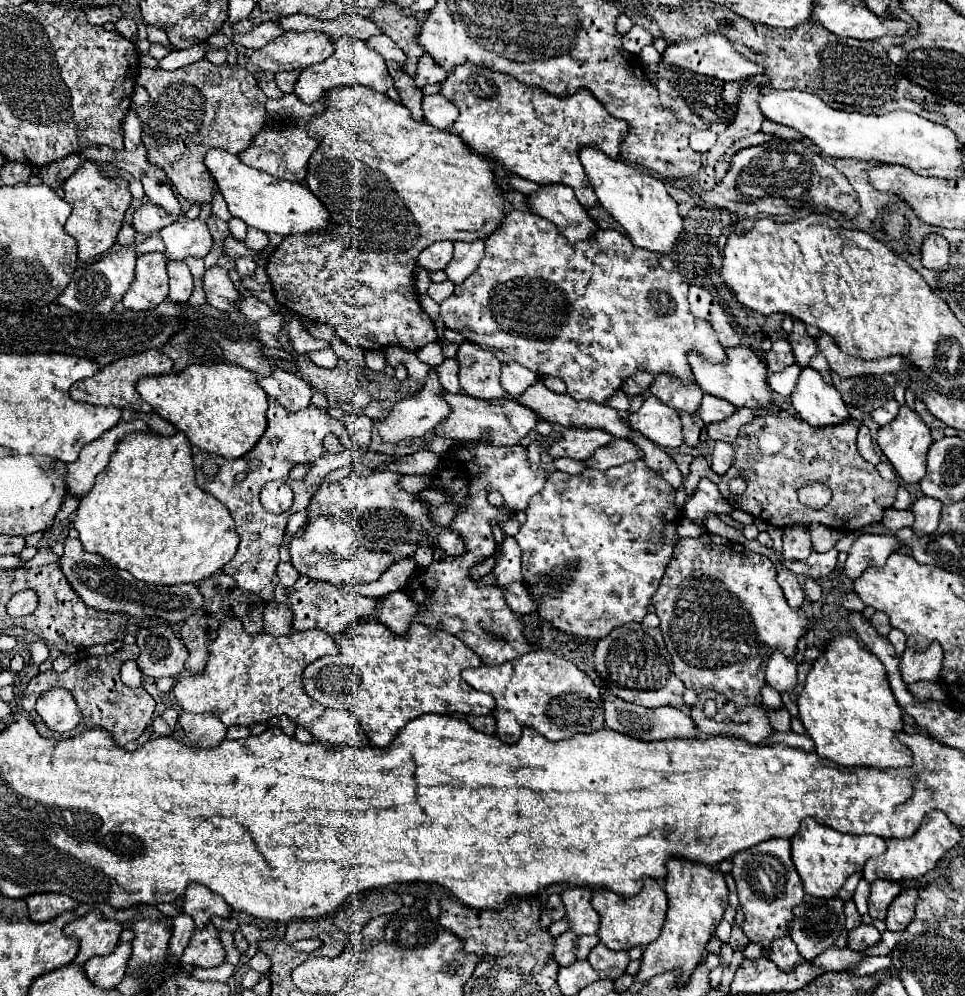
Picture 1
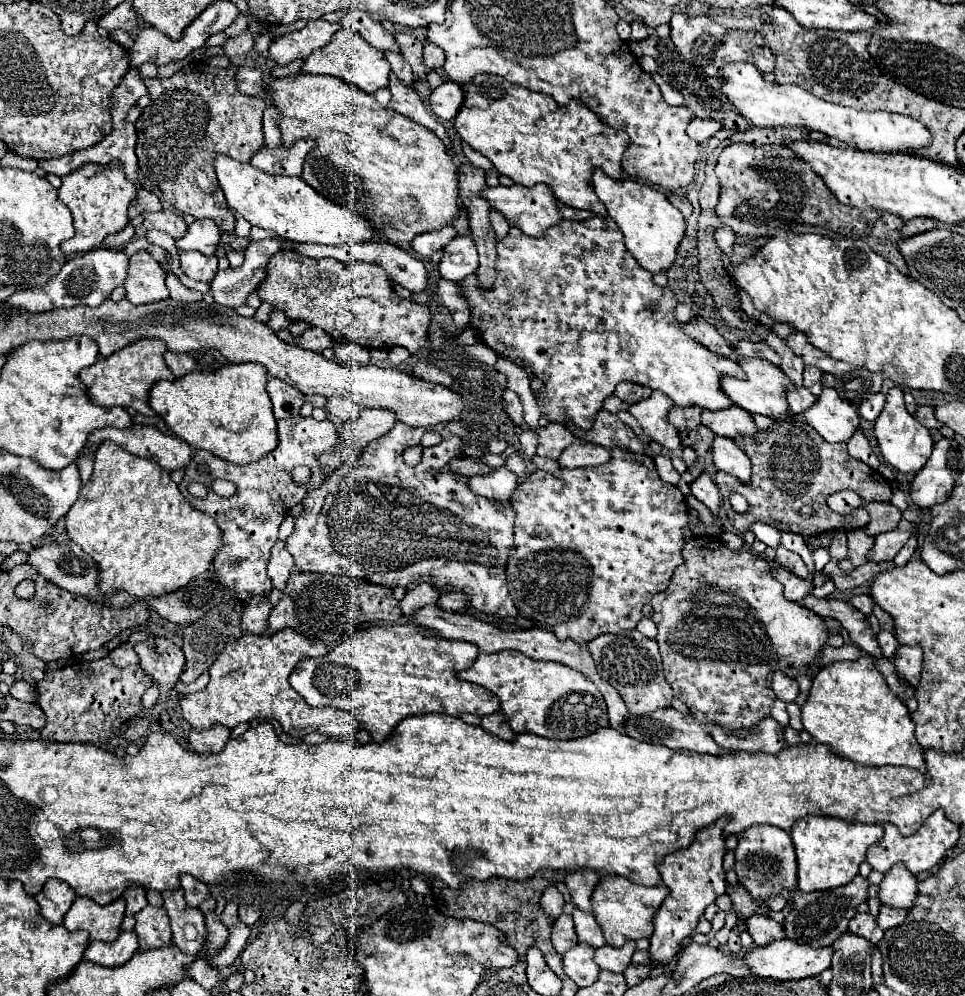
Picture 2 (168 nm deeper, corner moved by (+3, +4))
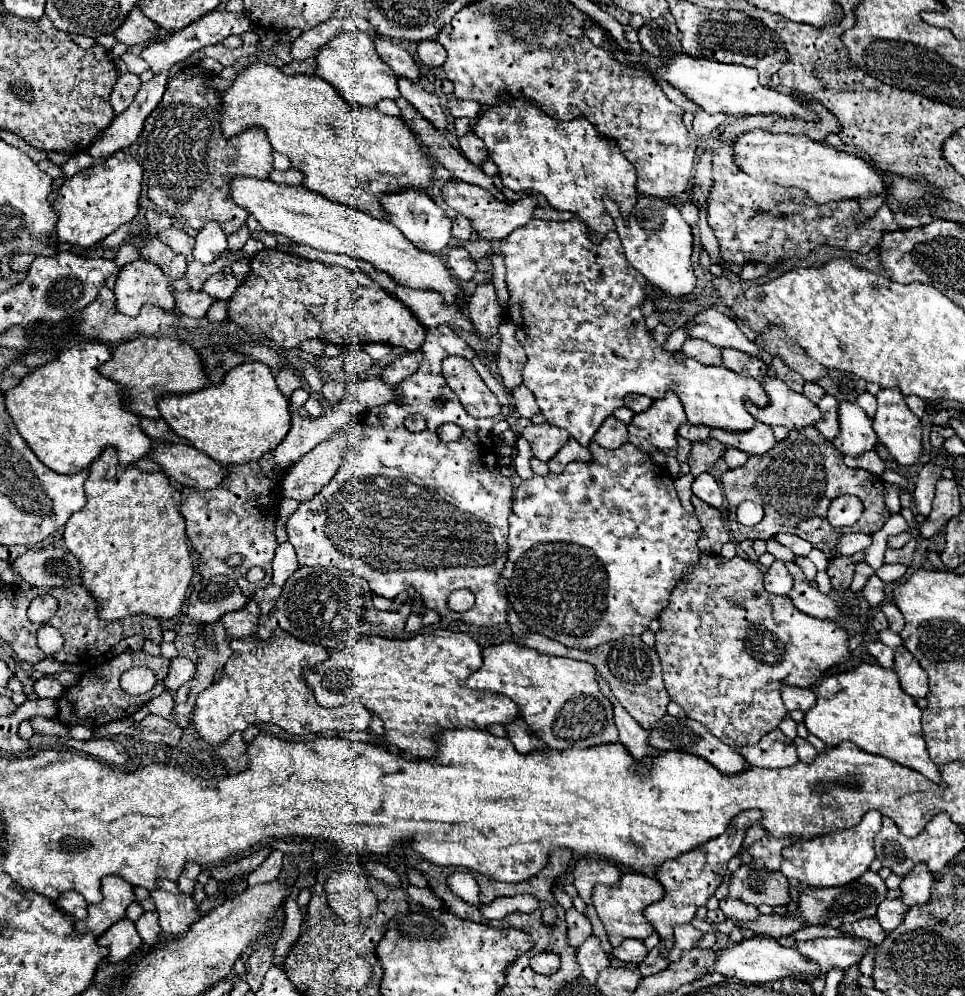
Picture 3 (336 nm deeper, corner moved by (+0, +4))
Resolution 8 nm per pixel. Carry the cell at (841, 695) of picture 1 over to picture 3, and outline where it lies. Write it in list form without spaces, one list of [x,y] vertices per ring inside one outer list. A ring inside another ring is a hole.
[[[860,664],[850,672],[826,676],[822,686],[816,690],[816,706],[806,712],[804,724],[808,732],[818,736],[826,746],[836,746],[844,740],[854,742],[868,754],[884,756],[892,762],[918,770],[932,782],[944,786],[922,738],[920,708],[912,696],[900,690],[894,670],[886,670],[878,664]]]

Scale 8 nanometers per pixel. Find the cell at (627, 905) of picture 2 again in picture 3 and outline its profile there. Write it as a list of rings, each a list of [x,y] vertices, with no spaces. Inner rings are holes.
[[[638,872],[622,874],[622,878],[612,886],[598,884],[592,892],[592,902],[596,906],[598,918],[602,920],[604,928],[608,932],[610,944],[614,948],[620,946],[626,938],[644,940],[654,932],[652,924],[648,924],[648,920],[644,918],[644,908],[658,902],[658,900],[662,900],[662,898],[664,898],[664,886],[656,878],[646,876],[646,874],[638,874]]]

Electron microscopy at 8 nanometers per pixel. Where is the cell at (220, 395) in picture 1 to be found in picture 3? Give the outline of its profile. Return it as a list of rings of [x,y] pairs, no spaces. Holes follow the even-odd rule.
[[[262,362],[238,364],[226,372],[216,386],[206,386],[188,394],[162,396],[158,400],[158,410],[178,436],[224,466],[258,460],[274,450],[290,430],[288,400],[278,390],[272,370]]]

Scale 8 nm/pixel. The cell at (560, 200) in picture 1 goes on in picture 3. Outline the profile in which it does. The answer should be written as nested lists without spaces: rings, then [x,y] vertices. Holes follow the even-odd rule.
[[[450,180],[450,184],[444,188],[444,200],[460,214],[464,214],[470,222],[472,228],[484,238],[484,240],[494,240],[494,238],[506,238],[510,232],[514,232],[516,228],[526,226],[532,218],[534,218],[534,210],[536,210],[536,198],[532,194],[524,194],[520,200],[516,202],[502,202],[498,200],[494,194],[490,194],[488,190],[468,184],[468,182],[460,182],[460,180]]]

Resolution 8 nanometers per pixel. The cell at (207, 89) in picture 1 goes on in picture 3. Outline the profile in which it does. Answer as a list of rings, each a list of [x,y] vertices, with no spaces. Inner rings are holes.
[[[200,68],[200,74],[190,74],[180,70],[176,76],[172,76],[166,84],[166,92],[162,102],[152,110],[152,114],[146,118],[142,134],[138,136],[138,164],[148,174],[148,198],[164,212],[172,216],[178,224],[186,224],[194,230],[200,230],[208,220],[218,220],[224,234],[230,236],[236,232],[248,218],[246,210],[234,204],[228,192],[228,182],[236,174],[244,176],[256,176],[266,178],[272,170],[272,146],[268,142],[266,132],[260,126],[252,126],[242,134],[236,134],[232,138],[224,138],[220,128],[220,116],[222,116],[222,96],[218,90],[214,90],[208,80],[212,74],[204,72]]]

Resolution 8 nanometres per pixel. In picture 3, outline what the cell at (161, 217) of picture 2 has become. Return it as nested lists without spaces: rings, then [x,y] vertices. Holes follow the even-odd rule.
[[[166,228],[166,230],[160,230],[158,234],[156,234],[164,244],[168,244],[174,252],[178,252],[178,254],[184,254],[184,256],[188,256],[188,260],[192,260],[192,256],[190,256],[190,252],[192,252],[192,248],[194,248],[194,238],[190,236],[190,234],[186,234],[182,228]]]

